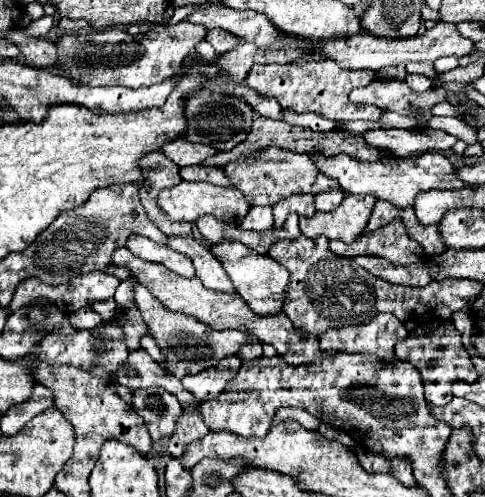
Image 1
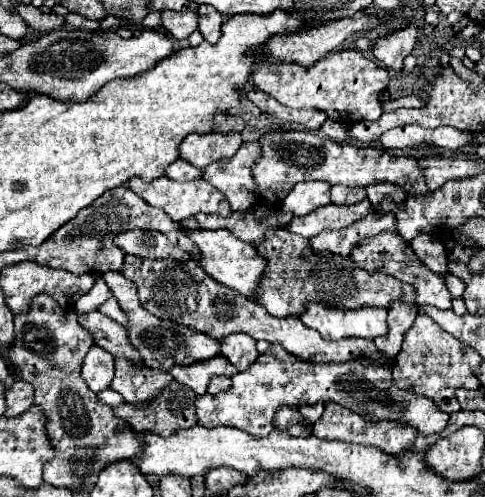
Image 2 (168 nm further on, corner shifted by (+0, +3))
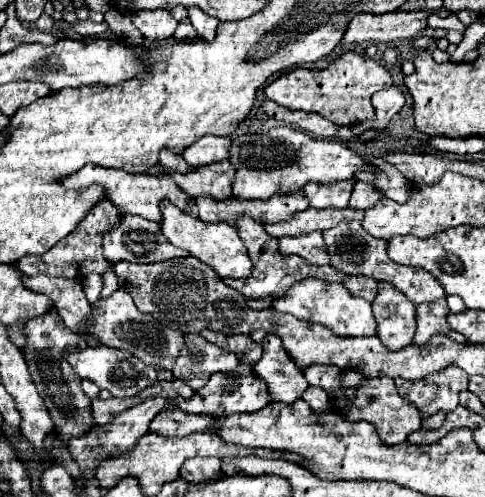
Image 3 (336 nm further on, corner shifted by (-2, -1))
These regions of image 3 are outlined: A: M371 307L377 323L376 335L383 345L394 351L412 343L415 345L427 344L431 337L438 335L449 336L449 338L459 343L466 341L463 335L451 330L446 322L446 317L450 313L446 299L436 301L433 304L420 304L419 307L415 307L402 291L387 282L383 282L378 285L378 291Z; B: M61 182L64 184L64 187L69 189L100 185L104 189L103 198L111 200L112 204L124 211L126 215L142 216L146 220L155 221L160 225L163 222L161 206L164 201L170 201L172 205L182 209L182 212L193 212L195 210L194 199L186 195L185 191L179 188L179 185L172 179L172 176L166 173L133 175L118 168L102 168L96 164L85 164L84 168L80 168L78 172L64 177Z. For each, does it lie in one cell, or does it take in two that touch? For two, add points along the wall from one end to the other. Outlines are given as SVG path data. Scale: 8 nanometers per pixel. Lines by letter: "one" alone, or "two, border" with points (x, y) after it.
A: two, border (416, 307), (415, 325), (413, 342)
B: one

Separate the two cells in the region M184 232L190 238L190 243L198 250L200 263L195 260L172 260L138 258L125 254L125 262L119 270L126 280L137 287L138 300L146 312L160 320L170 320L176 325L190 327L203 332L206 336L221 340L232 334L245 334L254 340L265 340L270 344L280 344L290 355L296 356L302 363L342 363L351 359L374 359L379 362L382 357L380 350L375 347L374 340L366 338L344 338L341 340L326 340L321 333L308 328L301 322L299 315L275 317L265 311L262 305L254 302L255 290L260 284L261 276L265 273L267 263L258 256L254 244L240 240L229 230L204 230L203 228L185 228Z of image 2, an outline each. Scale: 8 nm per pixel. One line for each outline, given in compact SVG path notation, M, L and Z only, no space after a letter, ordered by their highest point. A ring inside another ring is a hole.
M185 228L184 232L190 238L190 243L198 250L200 266L220 284L241 293L250 300L254 300L255 290L260 284L261 276L265 273L267 263L262 256L258 256L254 244L240 240L229 230L204 230L203 228Z
M125 254L124 258L120 274L137 287L141 307L160 320L170 320L176 325L190 327L217 341L241 333L256 341L280 344L286 352L296 356L302 363L342 363L351 359L374 359L376 362L381 360L382 353L375 347L374 340L353 337L337 341L326 340L321 337L321 333L305 326L299 315L275 317L249 297L218 283L195 260L148 259L131 254Z

